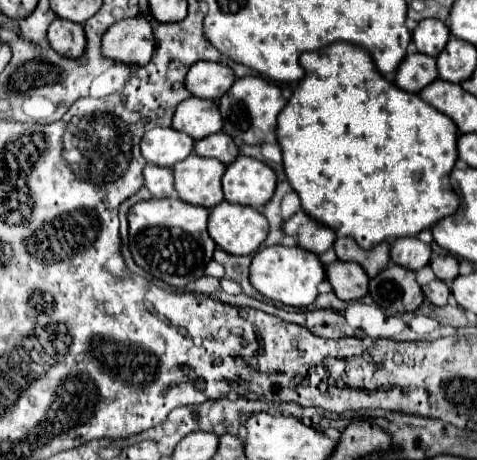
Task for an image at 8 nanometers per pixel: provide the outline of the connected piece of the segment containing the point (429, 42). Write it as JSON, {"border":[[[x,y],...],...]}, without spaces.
{"border":[[[423,19],[413,31],[413,43],[419,53],[437,57],[449,39],[449,29],[439,19]]]}

